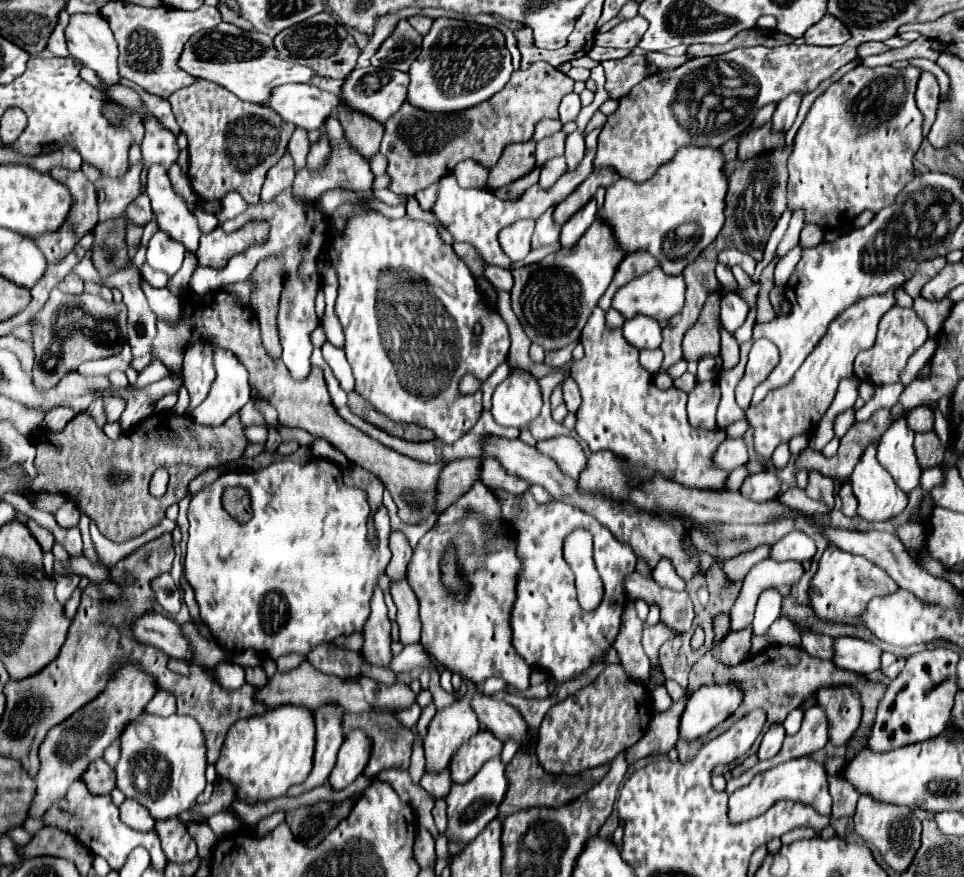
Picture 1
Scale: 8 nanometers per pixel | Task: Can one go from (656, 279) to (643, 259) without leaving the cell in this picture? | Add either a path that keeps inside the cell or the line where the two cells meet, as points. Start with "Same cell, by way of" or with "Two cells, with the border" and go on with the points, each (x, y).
Two cells, with the border (612, 307), (613, 297), (623, 285), (632, 281), (635, 277), (640, 277), (647, 273), (647, 271), (660, 266)

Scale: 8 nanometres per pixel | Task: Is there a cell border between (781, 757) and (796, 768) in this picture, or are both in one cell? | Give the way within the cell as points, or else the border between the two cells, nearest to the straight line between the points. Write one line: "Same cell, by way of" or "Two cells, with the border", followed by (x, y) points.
Two cells, with the border (728, 795), (732, 795), (741, 787), (748, 785), (755, 775), (763, 771), (768, 771), (791, 759), (811, 757)

